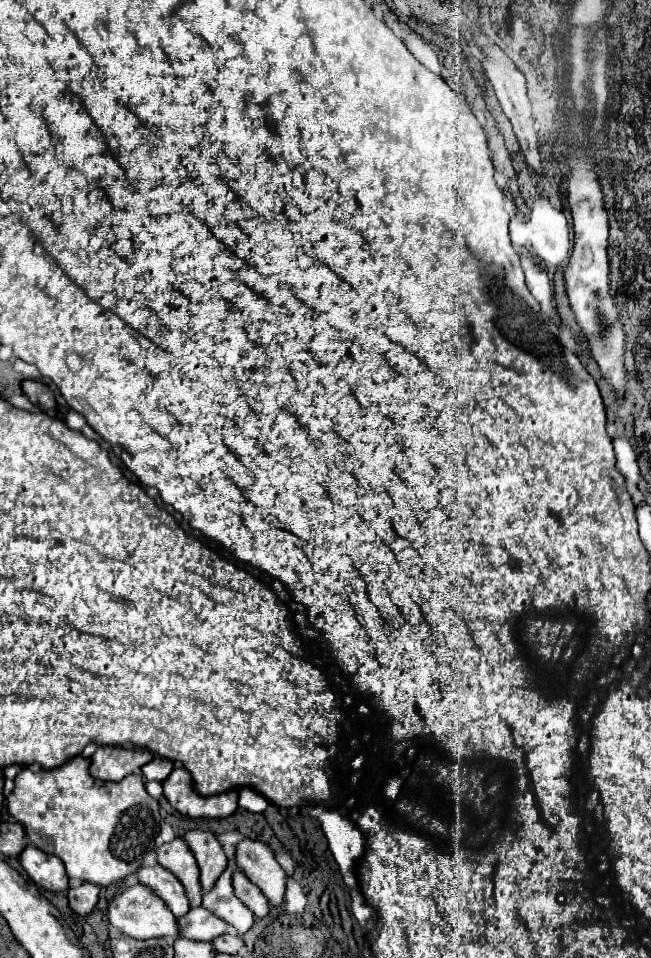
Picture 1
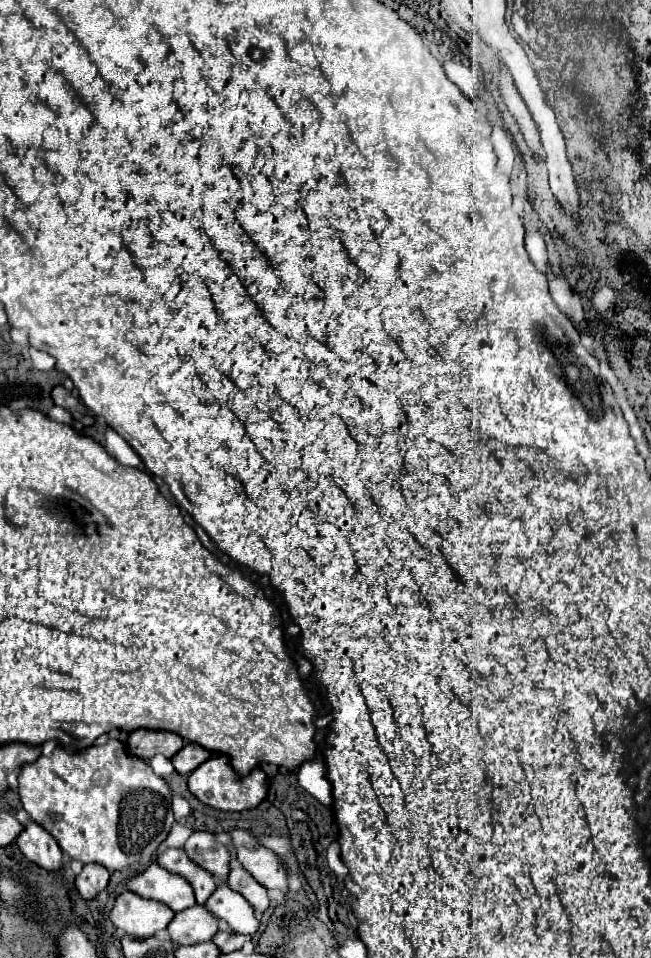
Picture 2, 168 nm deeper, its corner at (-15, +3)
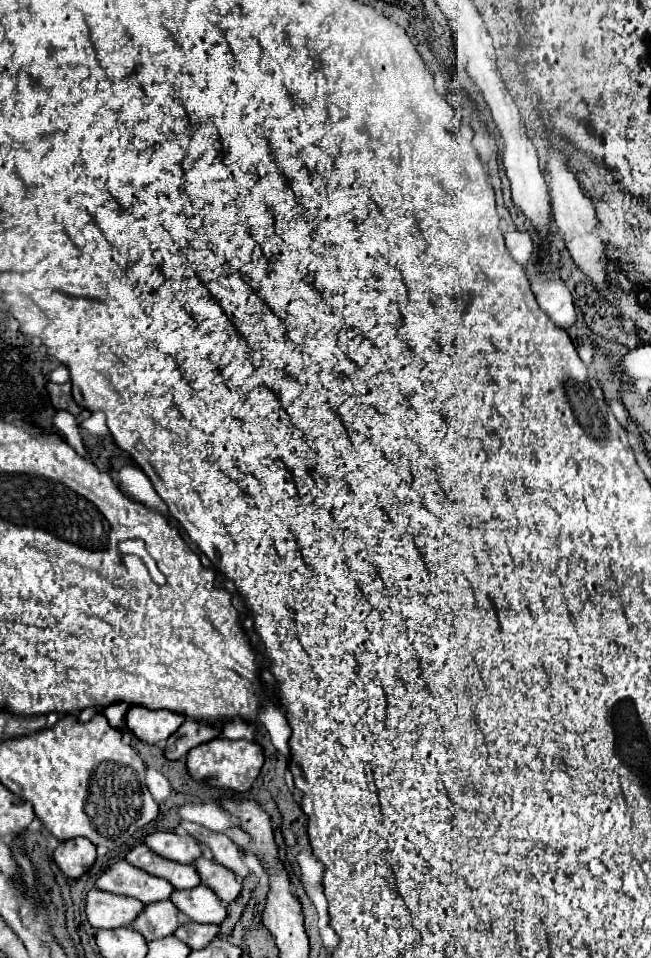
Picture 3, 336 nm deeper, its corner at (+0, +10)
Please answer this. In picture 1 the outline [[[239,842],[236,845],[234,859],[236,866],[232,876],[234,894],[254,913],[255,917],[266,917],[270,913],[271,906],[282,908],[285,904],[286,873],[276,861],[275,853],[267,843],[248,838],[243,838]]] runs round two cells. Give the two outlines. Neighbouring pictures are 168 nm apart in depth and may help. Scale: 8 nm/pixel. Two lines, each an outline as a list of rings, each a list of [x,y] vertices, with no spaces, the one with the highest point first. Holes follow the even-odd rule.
[[[243,838],[236,845],[234,862],[244,875],[268,899],[269,905],[283,907],[286,893],[286,873],[276,861],[275,853],[267,843]]]
[[[235,866],[232,885],[234,894],[257,918],[266,917],[270,913],[270,907],[268,899],[260,892],[260,888],[248,880],[248,877],[244,875],[244,871],[239,866]]]

